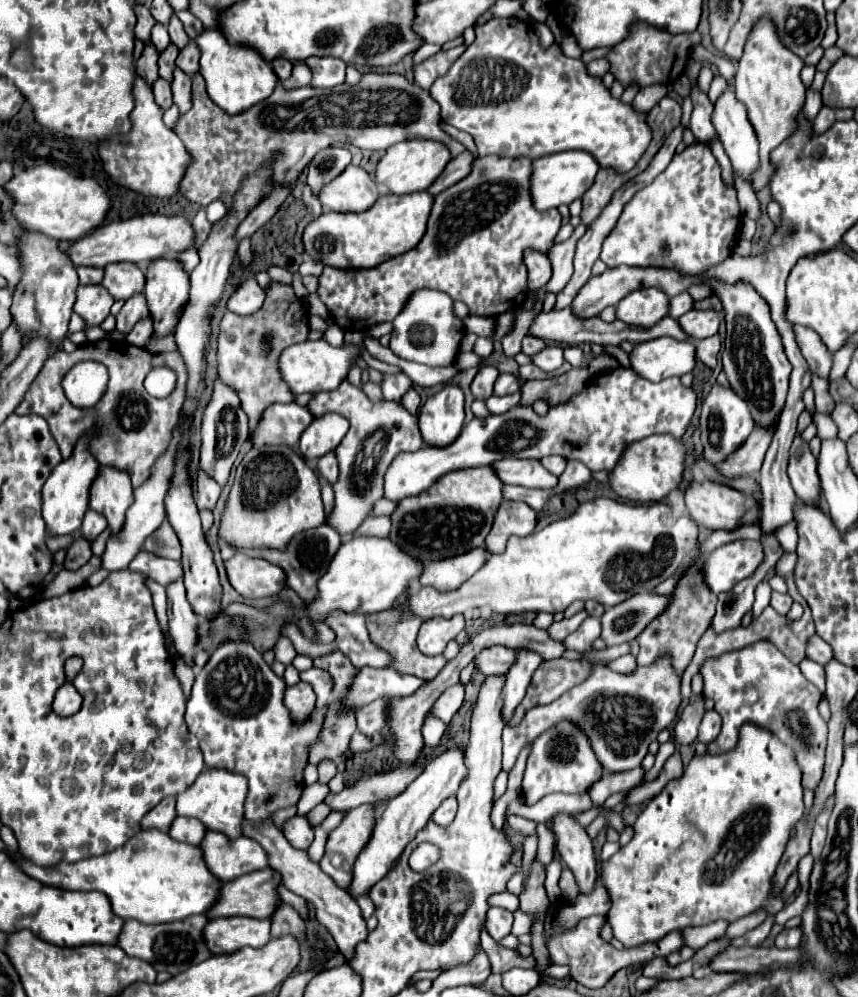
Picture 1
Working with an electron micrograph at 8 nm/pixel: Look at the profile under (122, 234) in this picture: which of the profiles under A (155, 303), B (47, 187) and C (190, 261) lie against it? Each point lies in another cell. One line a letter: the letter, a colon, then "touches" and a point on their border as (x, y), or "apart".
A: touches (158, 258)
B: touches (84, 235)
C: touches (182, 251)

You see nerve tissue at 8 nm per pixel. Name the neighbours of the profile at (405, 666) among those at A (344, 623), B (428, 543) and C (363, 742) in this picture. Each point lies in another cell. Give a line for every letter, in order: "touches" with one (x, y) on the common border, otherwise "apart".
A: touches (378, 645)
B: apart
C: apart

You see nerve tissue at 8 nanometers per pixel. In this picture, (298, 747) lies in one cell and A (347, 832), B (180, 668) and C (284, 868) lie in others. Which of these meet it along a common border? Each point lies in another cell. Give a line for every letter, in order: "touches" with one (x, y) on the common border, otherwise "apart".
A: apart
B: touches (192, 685)
C: touches (256, 822)

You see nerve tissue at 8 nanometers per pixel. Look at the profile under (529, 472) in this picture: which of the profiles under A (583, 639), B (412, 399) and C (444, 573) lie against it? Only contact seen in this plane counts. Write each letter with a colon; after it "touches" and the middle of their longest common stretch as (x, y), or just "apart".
A: apart
B: apart
C: apart

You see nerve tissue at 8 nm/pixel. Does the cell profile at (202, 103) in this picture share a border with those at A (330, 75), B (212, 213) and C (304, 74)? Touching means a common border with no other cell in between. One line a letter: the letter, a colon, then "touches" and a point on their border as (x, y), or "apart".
A: touches (326, 87)
B: touches (221, 201)
C: touches (293, 88)

